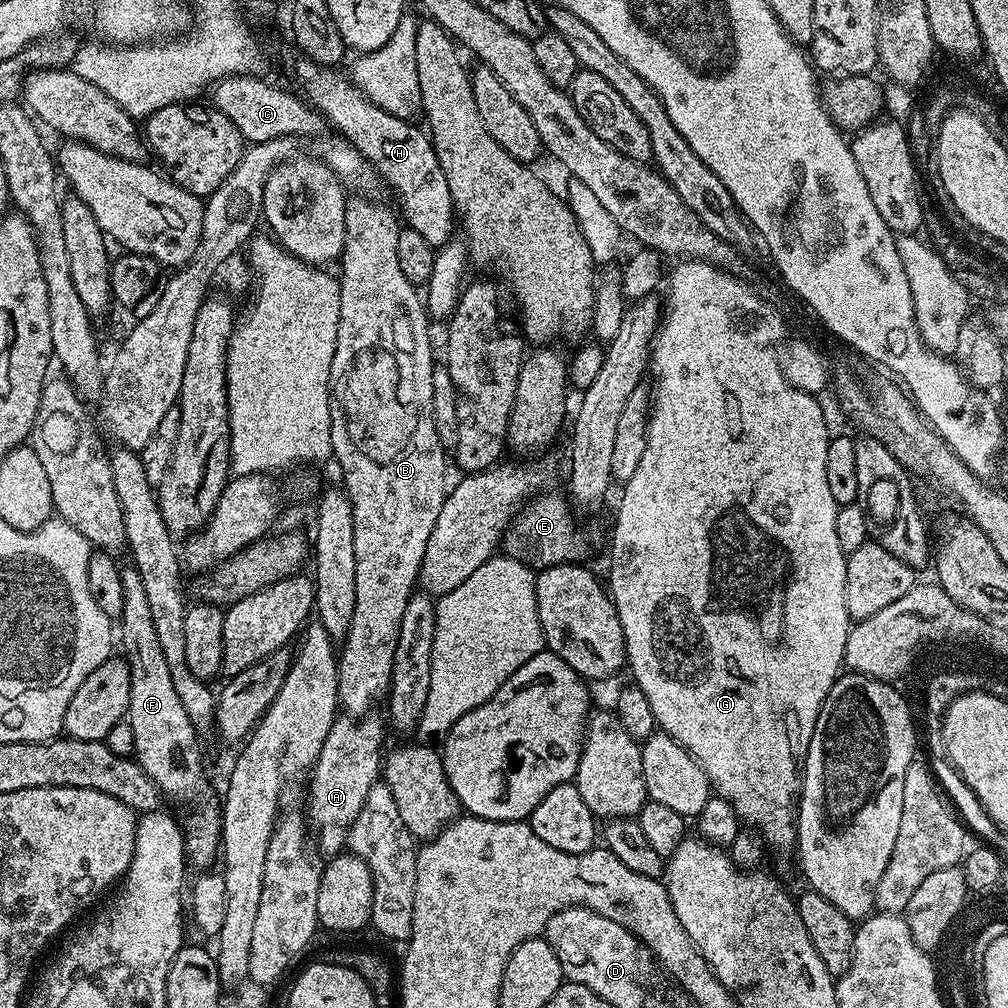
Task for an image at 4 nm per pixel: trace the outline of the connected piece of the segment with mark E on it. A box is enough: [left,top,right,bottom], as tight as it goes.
[502,492,588,570]

